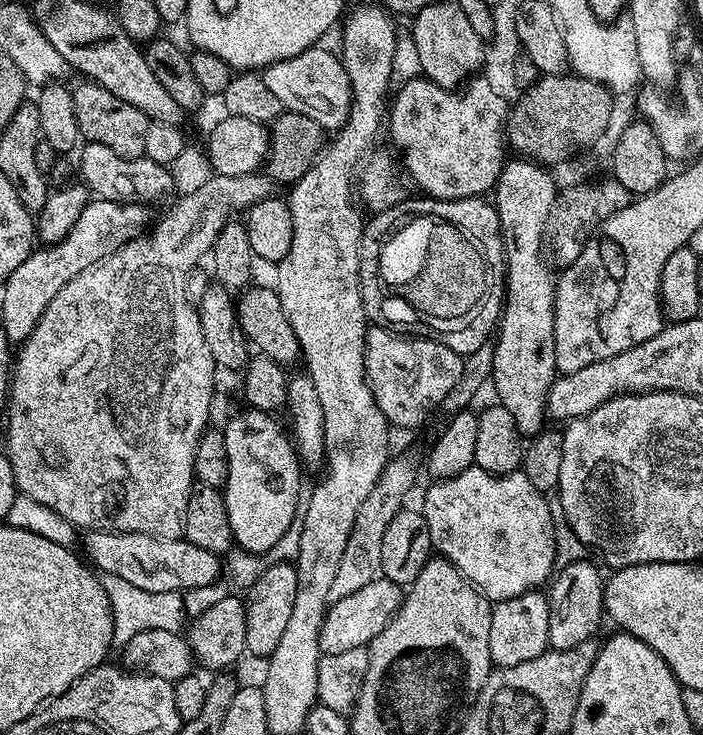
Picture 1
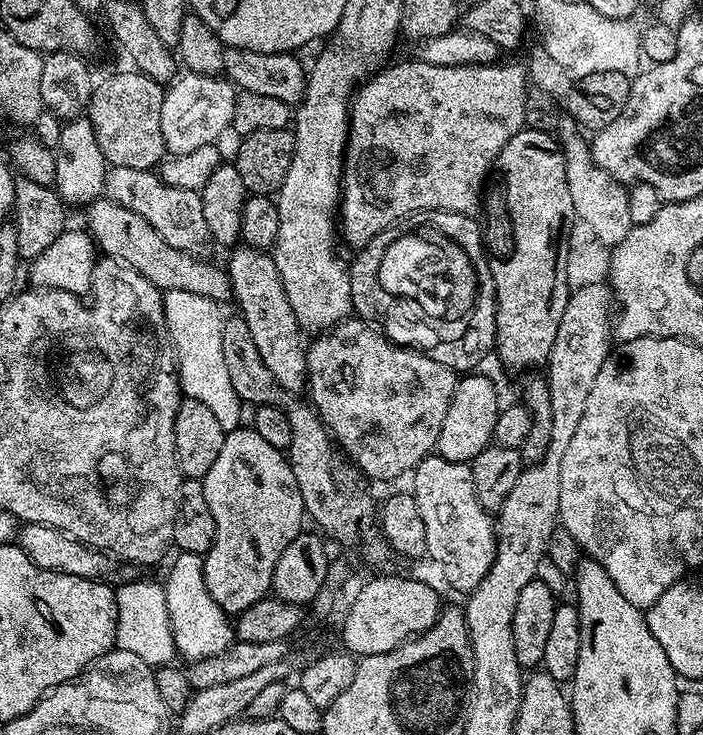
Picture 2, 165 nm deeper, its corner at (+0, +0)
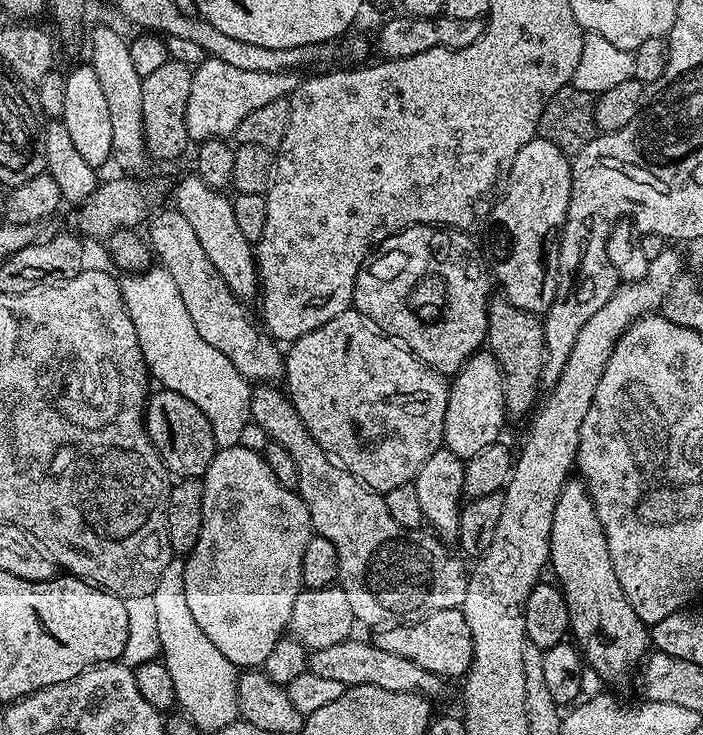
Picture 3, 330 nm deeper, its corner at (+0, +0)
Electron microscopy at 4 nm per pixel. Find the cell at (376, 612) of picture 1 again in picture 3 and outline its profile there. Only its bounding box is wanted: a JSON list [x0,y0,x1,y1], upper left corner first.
[374,608,472,678]

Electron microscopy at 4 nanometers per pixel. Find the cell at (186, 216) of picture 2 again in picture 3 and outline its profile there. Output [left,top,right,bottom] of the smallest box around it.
[148,210,286,382]

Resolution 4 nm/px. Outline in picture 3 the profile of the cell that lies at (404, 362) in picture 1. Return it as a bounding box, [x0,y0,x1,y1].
[284,310,450,494]

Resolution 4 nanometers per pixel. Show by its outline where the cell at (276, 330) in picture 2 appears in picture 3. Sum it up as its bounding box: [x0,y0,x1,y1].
[175,174,260,302]

